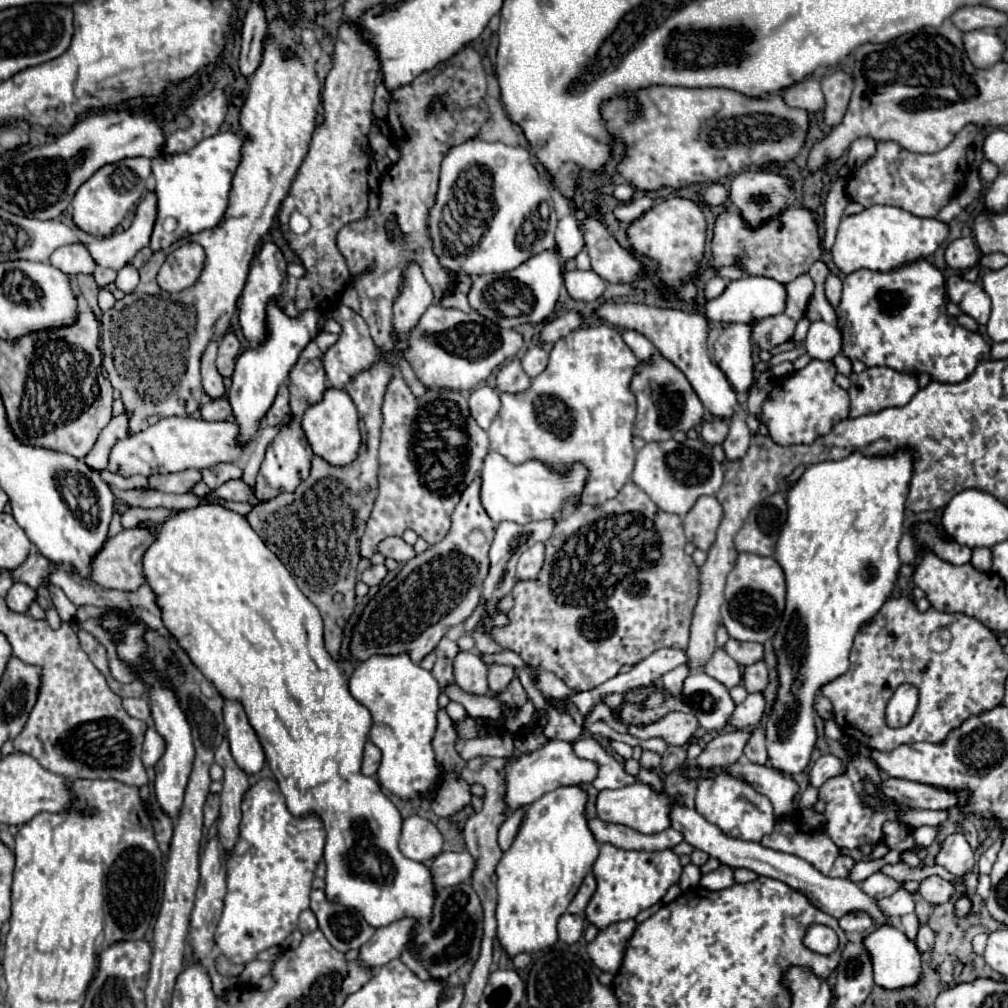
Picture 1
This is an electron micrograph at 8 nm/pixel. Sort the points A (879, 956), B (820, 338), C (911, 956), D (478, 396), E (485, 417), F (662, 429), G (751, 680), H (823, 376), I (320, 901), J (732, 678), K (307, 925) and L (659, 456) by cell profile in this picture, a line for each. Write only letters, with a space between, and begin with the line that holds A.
A C
B
D E
F
G
H
I
J
K
L

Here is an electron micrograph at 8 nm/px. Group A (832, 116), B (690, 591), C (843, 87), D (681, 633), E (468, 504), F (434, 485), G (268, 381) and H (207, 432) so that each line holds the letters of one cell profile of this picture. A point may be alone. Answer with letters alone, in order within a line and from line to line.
A C
B D
E
F
G
H

